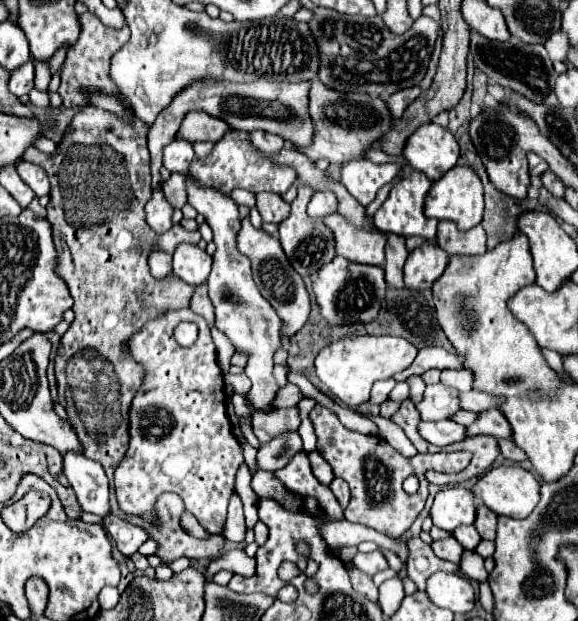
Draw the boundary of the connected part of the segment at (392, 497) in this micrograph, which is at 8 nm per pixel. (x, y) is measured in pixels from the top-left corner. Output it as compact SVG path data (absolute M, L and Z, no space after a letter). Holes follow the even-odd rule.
M316 405L308 417L318 437L320 455L330 463L334 475L342 477L350 485L352 499L350 505L344 509L344 517L352 523L372 527L390 537L400 537L402 533L406 533L414 523L414 519L418 517L418 513L424 509L424 503L428 499L428 481L424 473L428 469L440 473L460 473L462 469L468 467L472 459L470 451L454 451L454 453L442 451L434 455L418 453L416 457L406 459L396 449L392 449L384 439L346 429L336 417L336 413L324 405ZM368 459L370 459L370 475L368 475ZM410 475L416 475L420 481L420 489L416 495L408 495L402 489L404 479Z

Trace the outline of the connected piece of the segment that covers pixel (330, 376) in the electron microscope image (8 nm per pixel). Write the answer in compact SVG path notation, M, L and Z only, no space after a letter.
M360 335L352 339L340 339L324 347L316 357L316 373L334 397L338 397L348 407L358 407L368 401L370 389L376 381L390 379L398 371L404 371L414 361L416 353L418 349L402 337Z

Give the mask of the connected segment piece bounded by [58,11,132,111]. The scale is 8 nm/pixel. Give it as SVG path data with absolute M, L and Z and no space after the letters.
M84 13L80 15L80 23L82 23L82 33L80 39L68 49L66 53L66 61L62 65L62 83L60 83L60 97L64 101L64 107L86 107L88 99L84 99L84 93L80 91L80 87L96 87L96 91L104 91L106 95L116 95L124 107L128 107L128 111L132 111L132 105L128 103L128 99L124 99L120 95L120 91L116 91L116 85L112 83L108 71L110 71L110 59L112 55L130 39L130 29L122 27L122 29L112 29L106 27L94 13Z

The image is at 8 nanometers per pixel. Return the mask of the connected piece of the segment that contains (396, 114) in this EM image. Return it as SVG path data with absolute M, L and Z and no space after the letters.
M420 87L402 89L402 91L394 93L394 95L390 95L390 97L386 99L386 103L388 103L388 111L392 111L392 121L400 119L402 113L404 113L404 109L408 107L408 103L412 103L418 95L420 95Z

